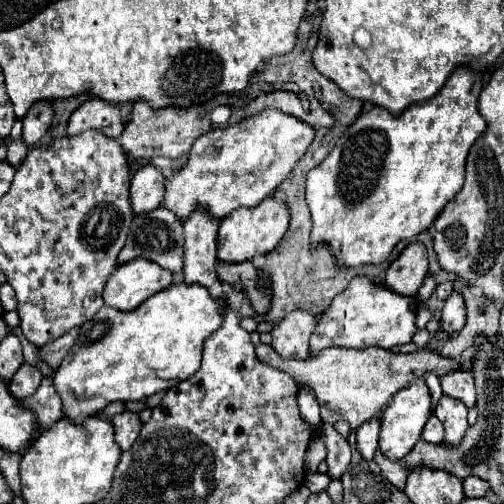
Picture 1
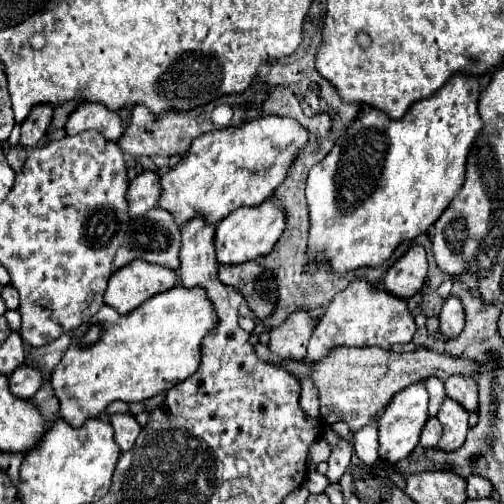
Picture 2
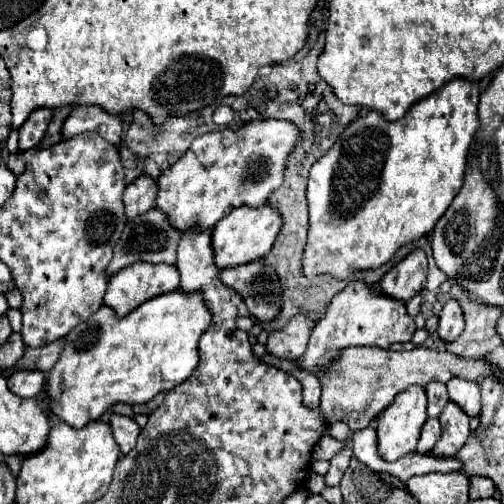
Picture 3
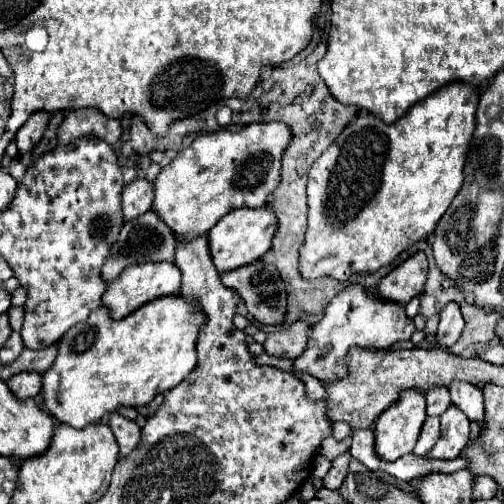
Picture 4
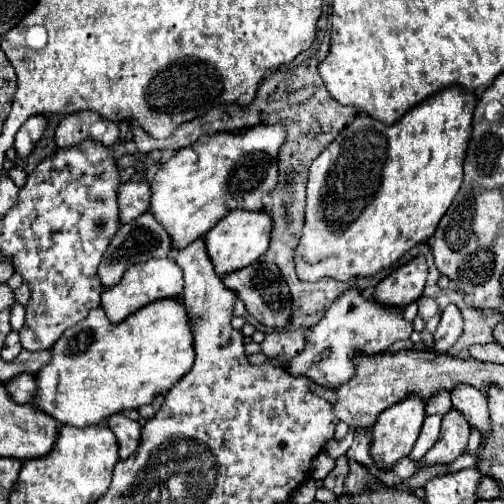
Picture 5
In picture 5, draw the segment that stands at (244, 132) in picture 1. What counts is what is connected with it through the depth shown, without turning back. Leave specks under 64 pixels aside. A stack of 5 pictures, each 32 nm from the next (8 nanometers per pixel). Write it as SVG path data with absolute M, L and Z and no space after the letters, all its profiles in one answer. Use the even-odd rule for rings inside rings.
M256 126L240 134L228 134L228 132L204 134L194 144L180 148L168 162L164 162L150 184L152 198L148 210L168 232L172 240L172 248L176 250L186 248L188 244L204 236L218 220L226 216L226 212L234 208L242 208L250 212L262 210L262 196L272 192L272 188L278 182L276 156L282 140L284 140L284 126Z

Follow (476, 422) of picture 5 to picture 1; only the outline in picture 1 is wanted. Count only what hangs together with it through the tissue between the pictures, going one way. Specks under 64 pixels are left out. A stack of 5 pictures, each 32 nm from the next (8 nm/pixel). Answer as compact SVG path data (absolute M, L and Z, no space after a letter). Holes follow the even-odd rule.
M468 370L452 372L448 376L442 376L440 380L442 380L442 390L446 396L460 400L468 408L476 406L476 386L474 386L472 372L468 372Z

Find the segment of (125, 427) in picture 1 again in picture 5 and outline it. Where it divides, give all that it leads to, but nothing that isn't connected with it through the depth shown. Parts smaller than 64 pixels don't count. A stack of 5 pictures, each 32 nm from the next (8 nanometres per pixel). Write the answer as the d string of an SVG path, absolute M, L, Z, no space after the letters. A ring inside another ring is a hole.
M114 414L108 418L108 428L114 432L120 446L120 460L132 456L140 444L140 424L124 414Z

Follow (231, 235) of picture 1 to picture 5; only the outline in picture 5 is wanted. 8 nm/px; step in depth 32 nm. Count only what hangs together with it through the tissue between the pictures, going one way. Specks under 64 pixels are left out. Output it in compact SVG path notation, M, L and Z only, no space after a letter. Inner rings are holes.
M248 210L228 212L202 238L204 244L206 244L206 252L210 256L210 262L214 266L214 272L222 278L228 272L236 272L240 268L246 268L252 262L256 262L268 250L270 230L272 230L272 220L270 220L270 216L266 212L248 212Z

